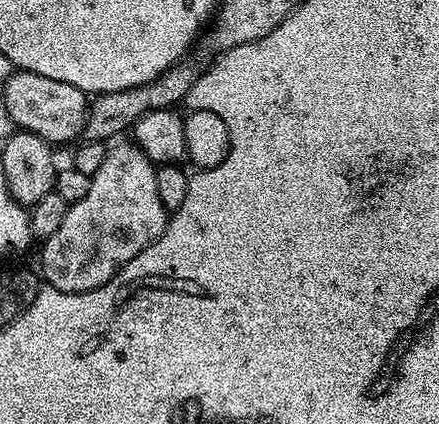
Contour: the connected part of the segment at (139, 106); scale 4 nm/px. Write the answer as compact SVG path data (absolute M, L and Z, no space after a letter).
M183 60L165 70L159 78L152 80L147 86L97 95L88 106L85 137L91 142L110 140L113 134L118 134L121 130L129 131L139 118L152 110L168 110L185 103L186 93L198 79L199 73L199 67L194 67L190 60Z

